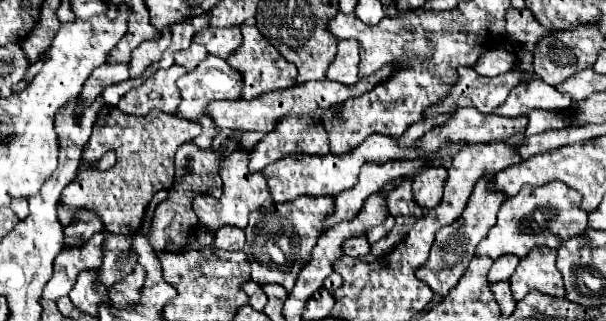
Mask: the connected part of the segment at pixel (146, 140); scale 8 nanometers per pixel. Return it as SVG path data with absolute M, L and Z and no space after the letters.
M104 105L98 113L92 135L84 145L82 161L96 163L106 151L114 151L118 161L108 171L84 171L84 167L80 167L74 181L66 187L66 195L62 195L62 207L66 211L92 209L100 217L104 231L108 229L108 233L114 235L120 233L126 237L134 237L142 227L142 217L152 195L160 189L170 189L174 185L176 149L182 143L198 137L200 129L200 123L178 115L162 113L160 109L152 109L144 117L130 117L112 105Z

